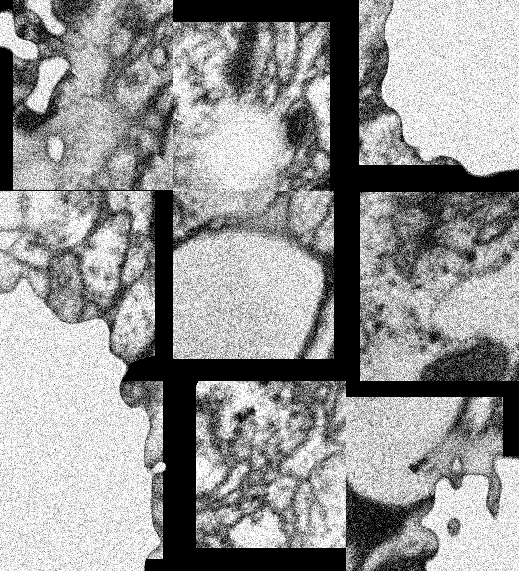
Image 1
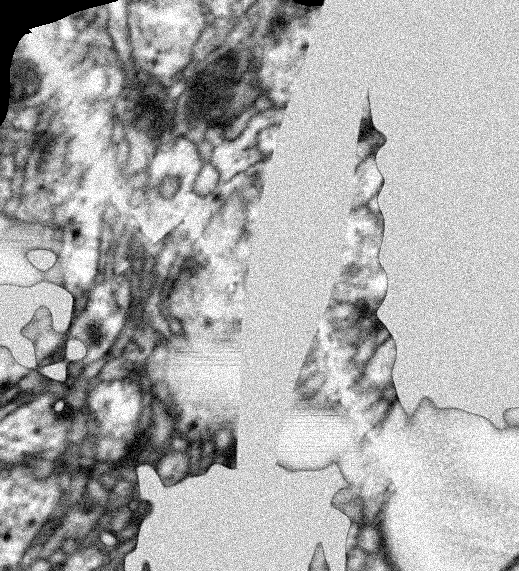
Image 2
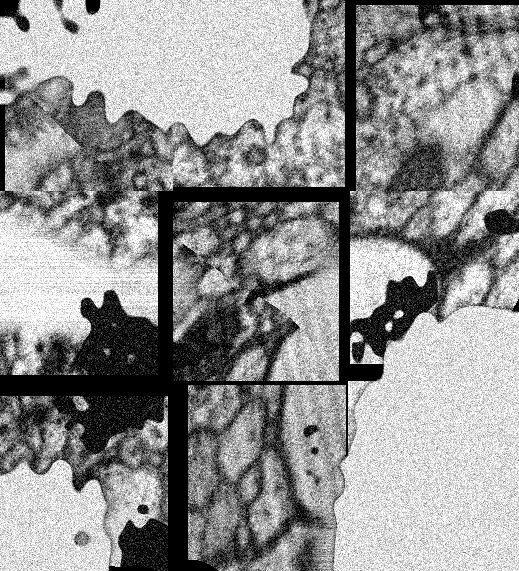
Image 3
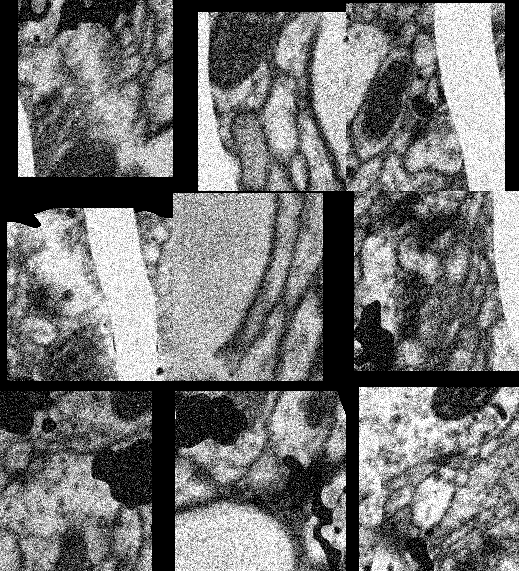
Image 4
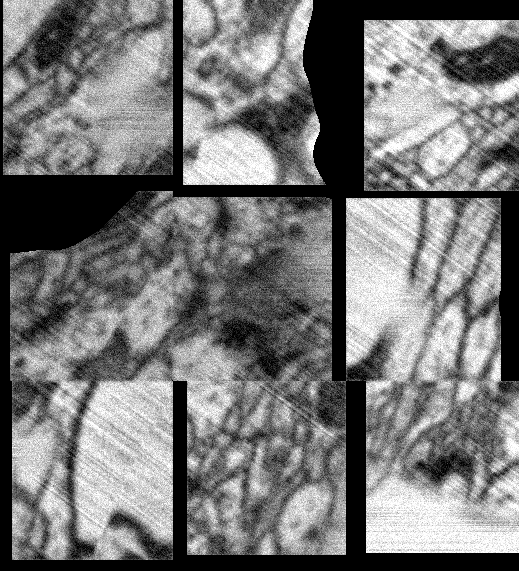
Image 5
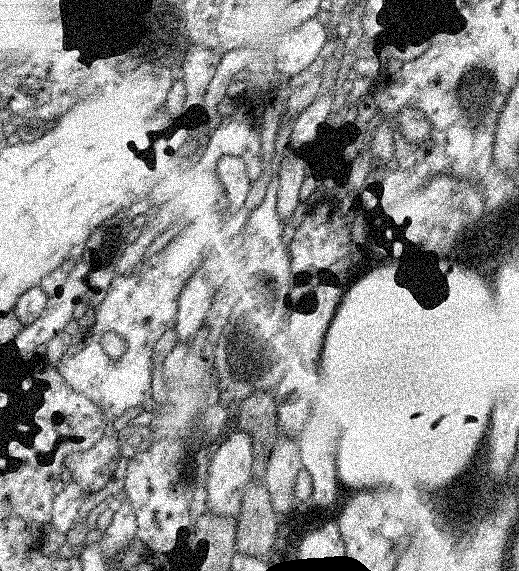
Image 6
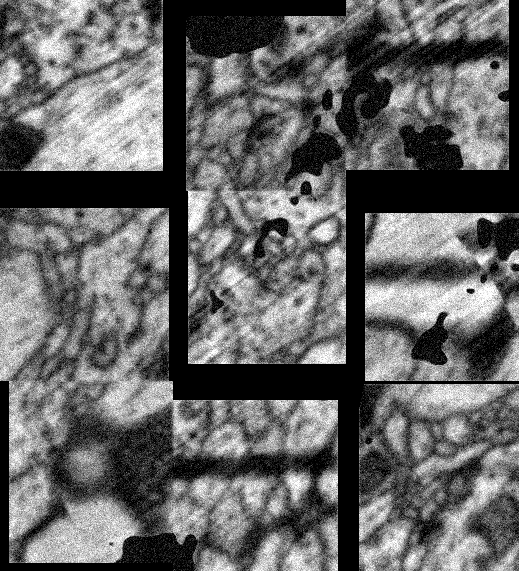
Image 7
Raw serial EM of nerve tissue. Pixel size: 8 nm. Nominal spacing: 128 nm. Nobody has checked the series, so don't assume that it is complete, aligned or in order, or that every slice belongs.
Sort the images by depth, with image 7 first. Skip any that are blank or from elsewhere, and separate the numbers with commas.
7, 6, 5, 4, 3, 2, 1

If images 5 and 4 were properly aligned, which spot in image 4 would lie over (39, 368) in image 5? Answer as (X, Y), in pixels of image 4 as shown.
(22, 522)

